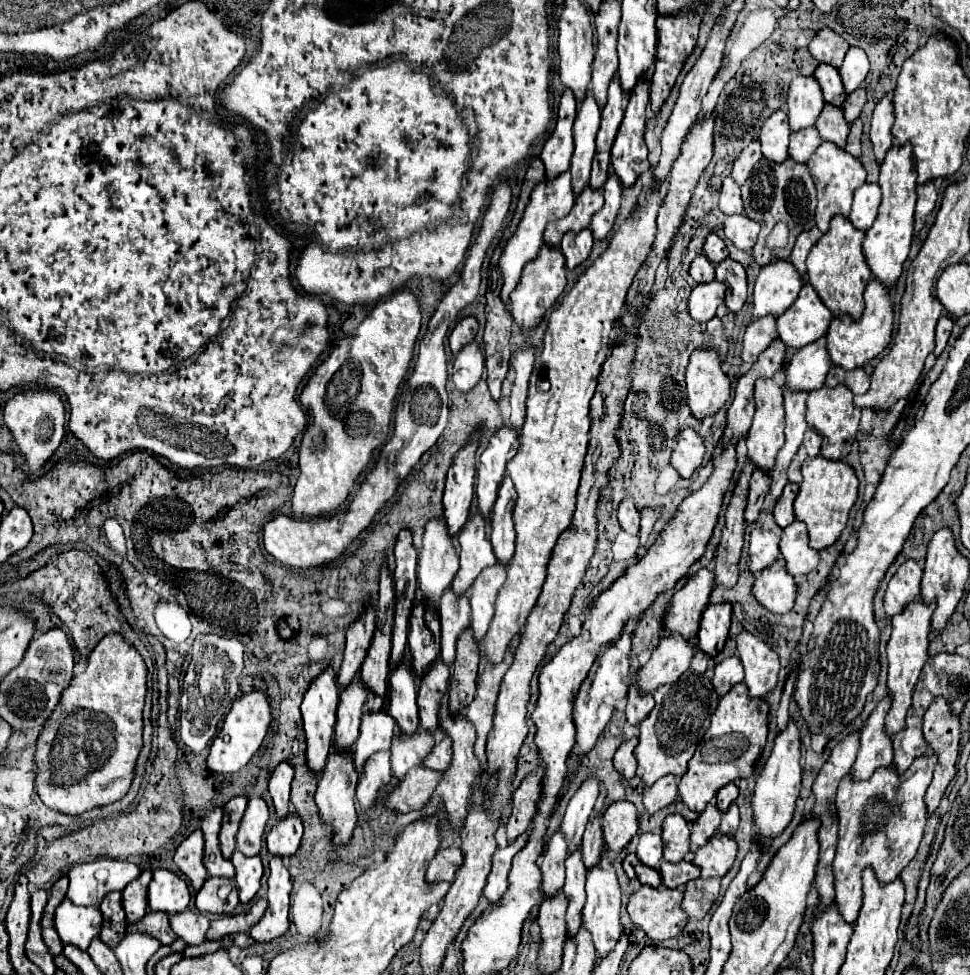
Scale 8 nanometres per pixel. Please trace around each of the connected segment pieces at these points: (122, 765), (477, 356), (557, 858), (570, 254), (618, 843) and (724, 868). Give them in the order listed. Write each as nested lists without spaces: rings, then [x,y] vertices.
[[[108,633],[92,649],[86,671],[72,677],[68,689],[62,693],[60,703],[48,717],[36,741],[34,753],[36,793],[44,805],[64,815],[80,815],[94,807],[120,801],[128,793],[136,773],[136,759],[142,749],[144,697],[146,697],[146,665],[142,655],[122,637],[122,633]]]
[[[478,343],[466,345],[454,359],[452,383],[460,393],[468,393],[484,373],[484,353]]]
[[[558,829],[550,839],[548,839],[548,849],[540,857],[540,869],[542,869],[542,891],[544,895],[556,893],[564,885],[564,859],[568,857],[568,847],[566,847],[566,837]]]
[[[584,229],[584,233],[578,233],[578,235],[566,233],[566,237],[562,239],[562,253],[566,257],[566,267],[576,269],[578,265],[582,265],[592,253],[592,243],[594,243],[594,237],[590,229]]]
[[[614,801],[602,815],[602,829],[604,829],[604,843],[614,851],[620,853],[630,839],[638,833],[638,811],[636,805],[630,801]]]
[[[714,835],[710,845],[696,851],[694,863],[702,869],[702,877],[724,877],[738,853],[738,845],[730,835]]]

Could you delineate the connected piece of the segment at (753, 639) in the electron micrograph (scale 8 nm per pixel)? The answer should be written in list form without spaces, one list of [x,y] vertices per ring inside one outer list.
[[[742,631],[738,635],[738,657],[740,657],[744,671],[746,671],[744,683],[748,685],[750,697],[764,697],[770,691],[774,691],[776,681],[778,681],[778,673],[780,673],[780,659],[774,649],[770,649],[760,637],[752,635],[750,631]]]

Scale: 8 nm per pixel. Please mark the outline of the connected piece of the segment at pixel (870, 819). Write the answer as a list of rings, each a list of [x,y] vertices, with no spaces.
[[[922,755],[916,757],[912,767],[904,773],[898,773],[894,763],[876,769],[874,775],[868,781],[856,785],[856,789],[850,789],[848,775],[840,781],[836,793],[840,839],[832,867],[834,867],[834,887],[836,887],[834,901],[846,921],[854,923],[858,917],[858,909],[862,907],[864,867],[872,865],[878,879],[882,883],[888,883],[894,881],[916,855],[918,843],[928,823],[924,793],[932,781],[934,765],[936,765],[936,755]]]

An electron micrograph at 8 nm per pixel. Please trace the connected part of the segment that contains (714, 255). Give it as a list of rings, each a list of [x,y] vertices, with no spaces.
[[[710,233],[710,235],[706,237],[704,251],[706,251],[706,257],[708,257],[712,263],[720,263],[722,259],[726,259],[726,257],[728,257],[726,243],[724,243],[716,233]]]

